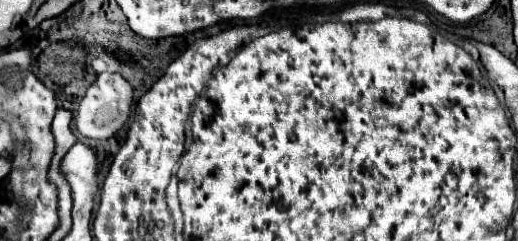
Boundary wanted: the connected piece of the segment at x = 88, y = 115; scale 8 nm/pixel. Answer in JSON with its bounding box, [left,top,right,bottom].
[76,72,132,140]

